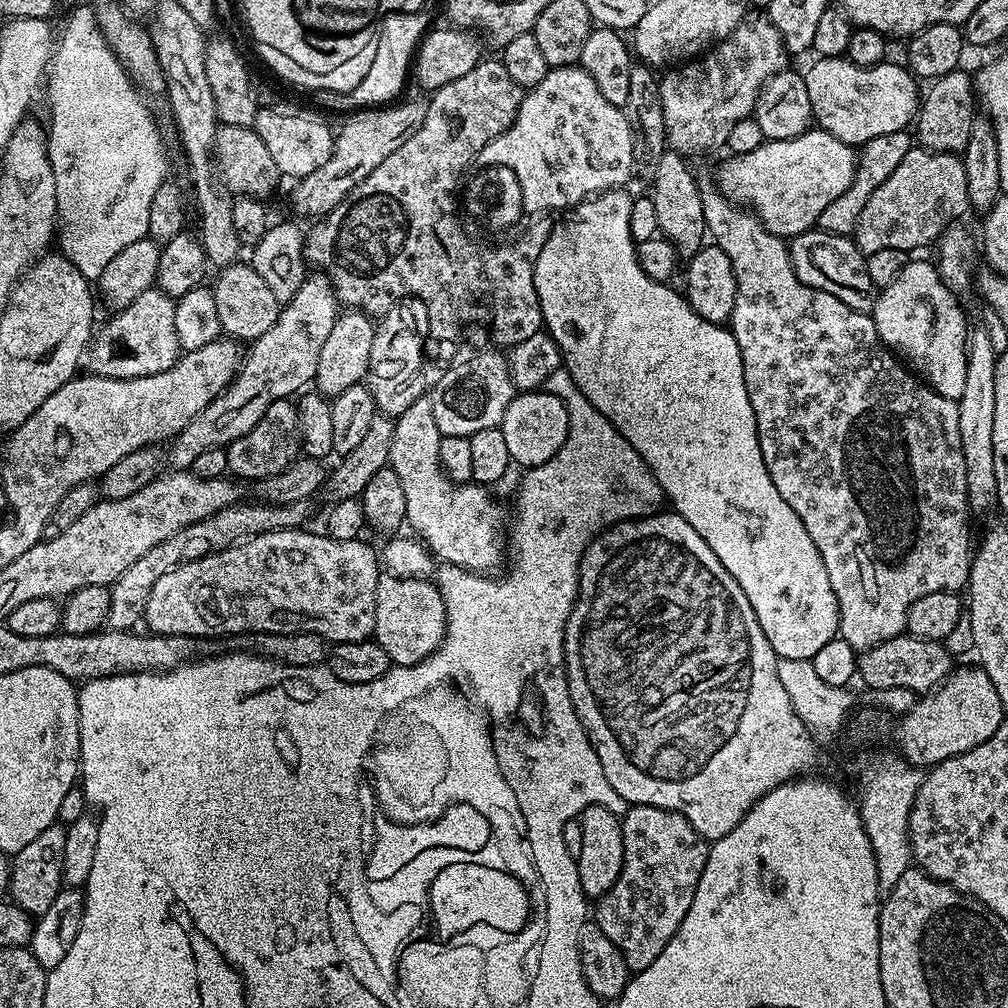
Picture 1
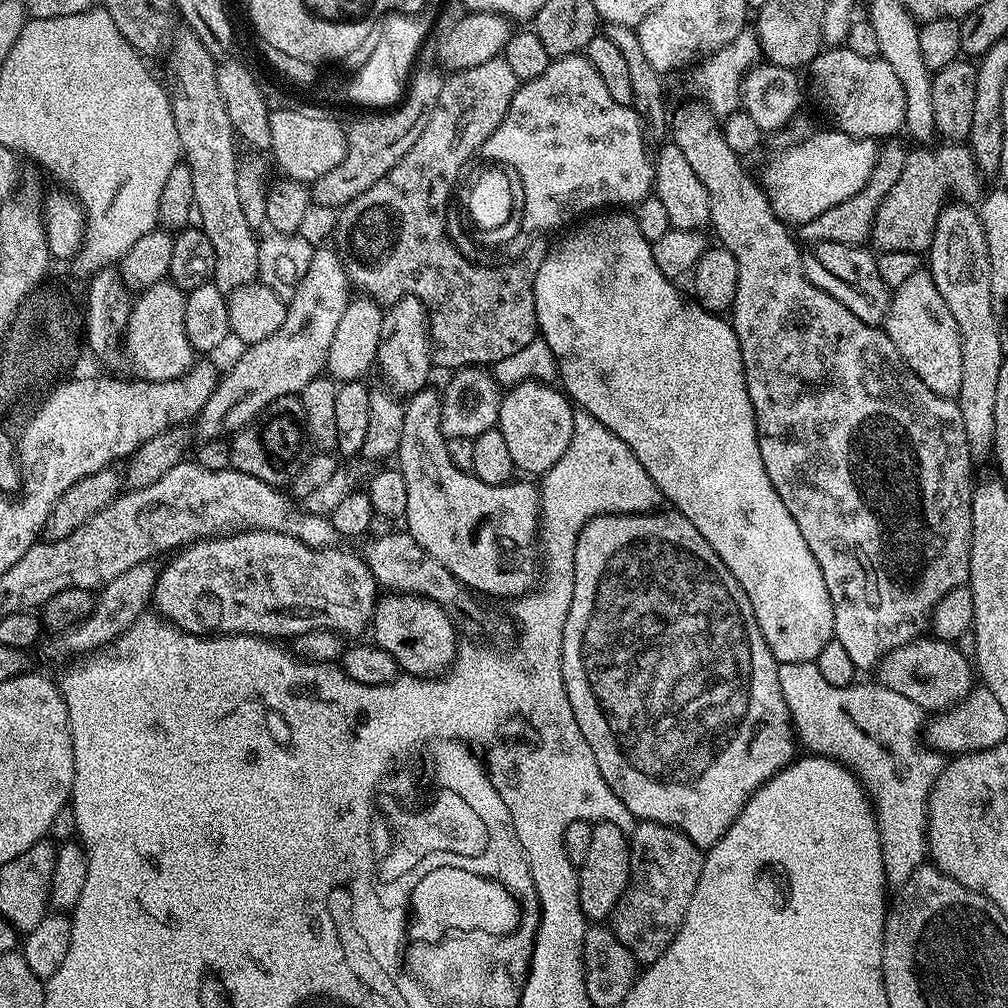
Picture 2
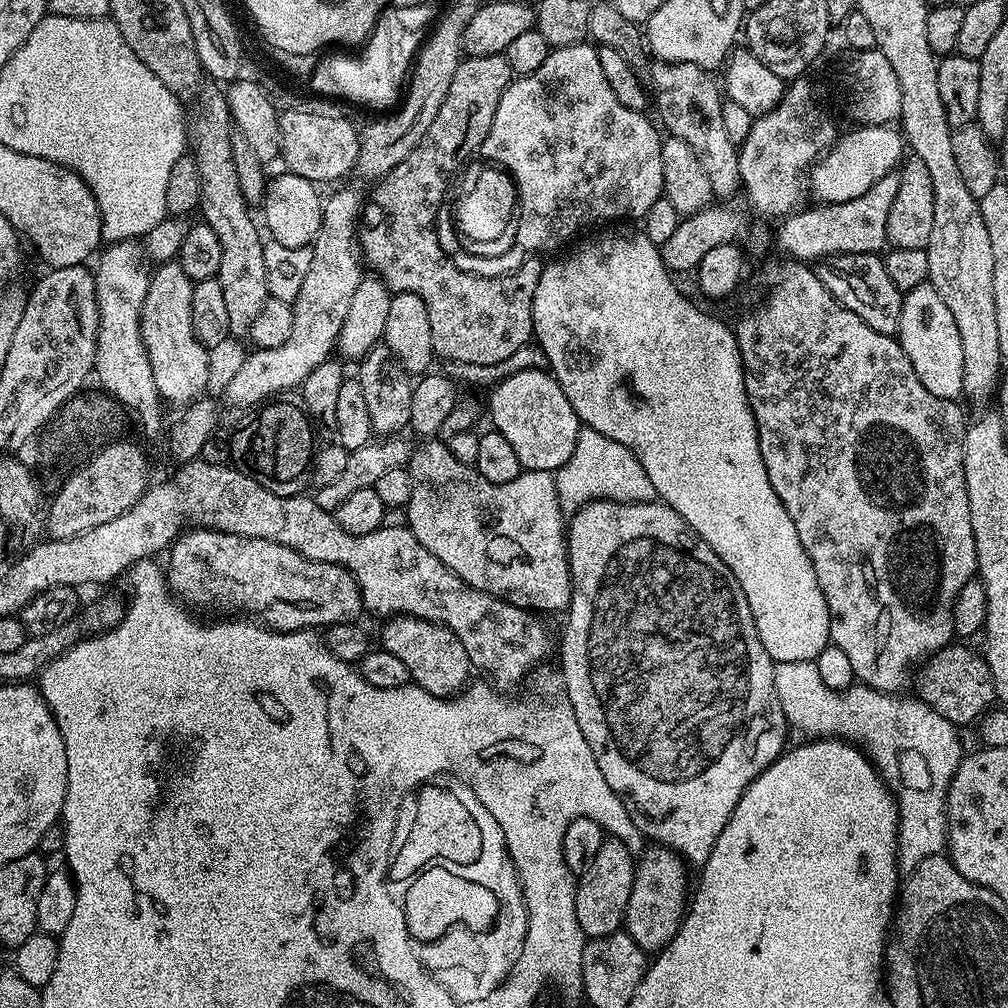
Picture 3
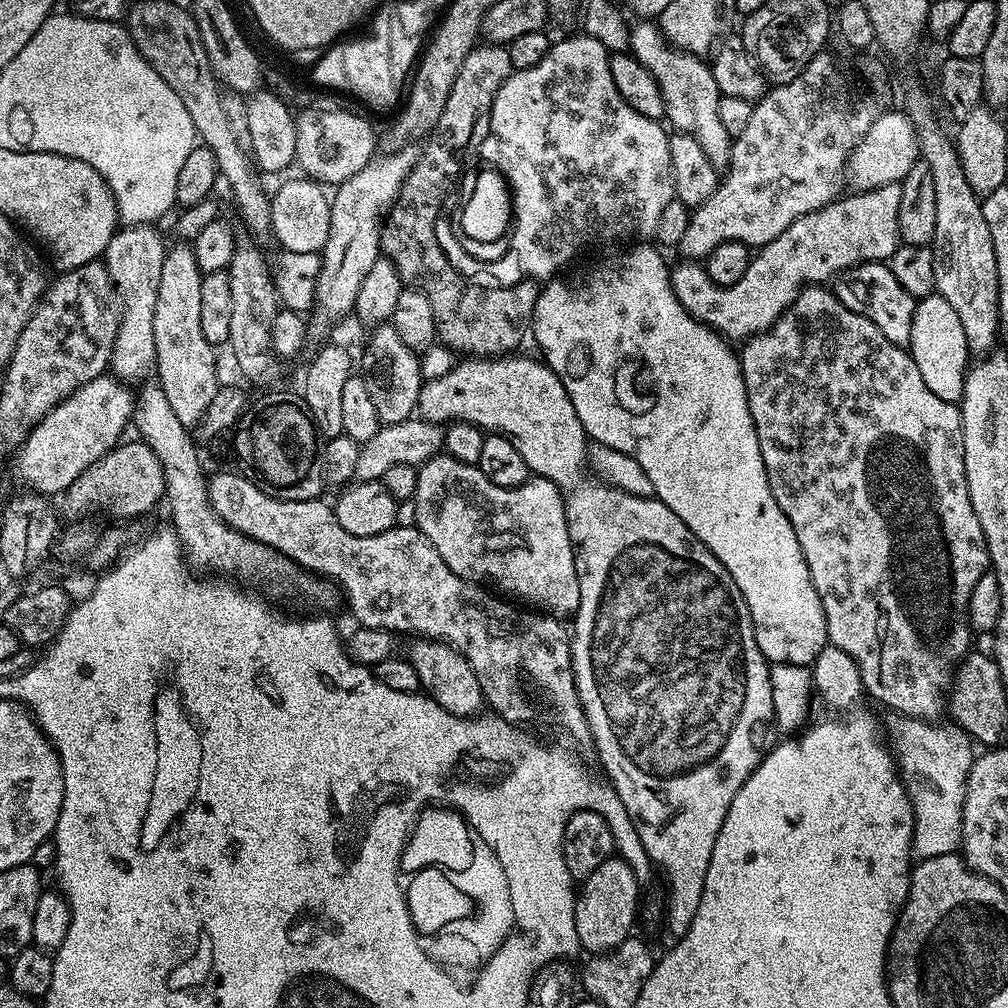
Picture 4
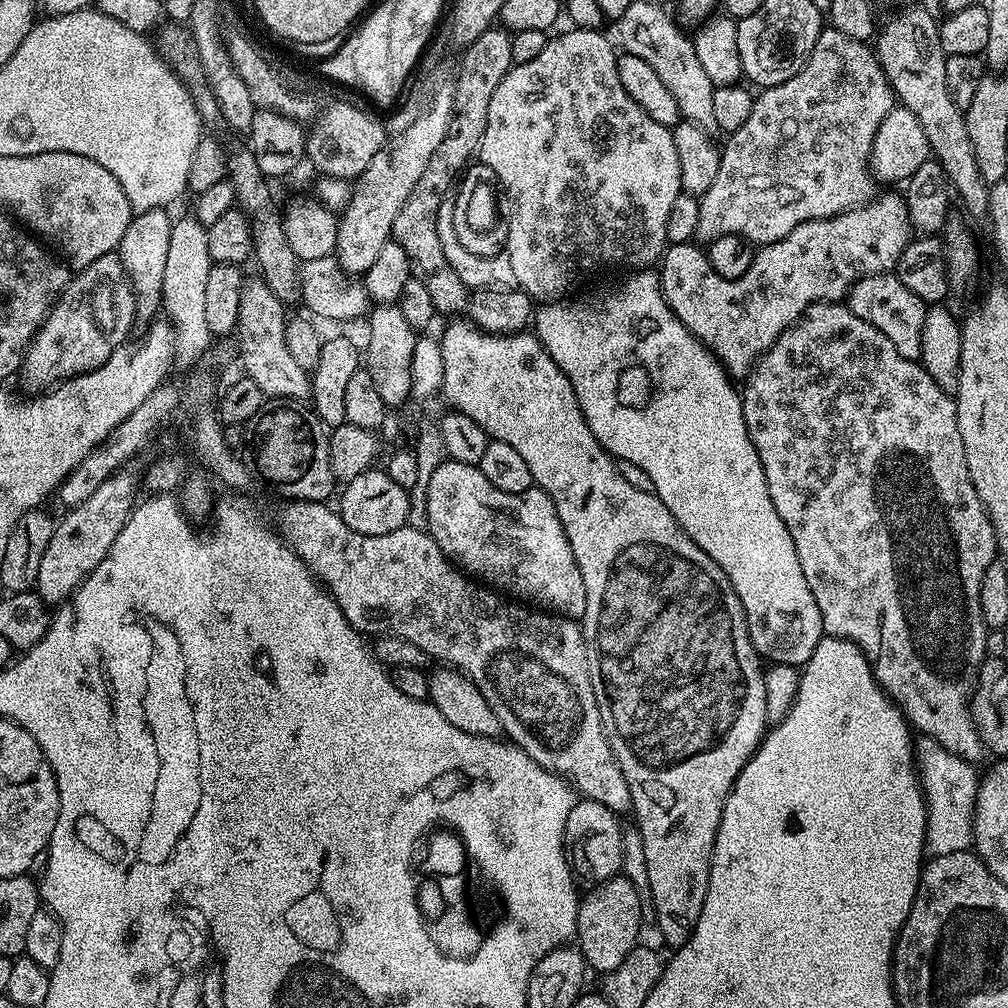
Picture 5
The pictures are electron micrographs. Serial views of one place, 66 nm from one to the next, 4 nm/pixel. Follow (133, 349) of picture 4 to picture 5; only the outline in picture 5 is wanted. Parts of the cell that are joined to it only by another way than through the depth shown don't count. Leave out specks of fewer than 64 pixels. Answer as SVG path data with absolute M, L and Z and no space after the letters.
M151 208L148 211L135 213L116 251L132 284L132 292L136 298L136 318L142 324L154 320L163 305L161 298L163 271L166 270L170 230L174 223L166 213L164 208Z

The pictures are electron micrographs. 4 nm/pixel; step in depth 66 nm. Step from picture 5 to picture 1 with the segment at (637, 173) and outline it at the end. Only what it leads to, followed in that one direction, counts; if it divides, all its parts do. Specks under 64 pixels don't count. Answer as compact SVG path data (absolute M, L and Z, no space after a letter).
M579 66L571 68L549 68L546 78L538 86L527 89L524 101L512 125L498 138L486 142L476 156L480 166L506 166L514 170L516 184L522 194L525 213L556 212L575 208L576 205L611 188L625 187L637 167L634 156L634 124L626 115L625 109L614 106L598 90L594 78Z

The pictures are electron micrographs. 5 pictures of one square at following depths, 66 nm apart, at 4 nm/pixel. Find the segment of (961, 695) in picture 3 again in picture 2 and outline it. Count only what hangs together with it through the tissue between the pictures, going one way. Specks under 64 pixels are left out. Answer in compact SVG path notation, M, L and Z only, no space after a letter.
M917 638L890 650L874 669L875 679L898 694L906 694L910 702L918 702L925 713L938 714L964 700L974 687L974 664L951 640Z

